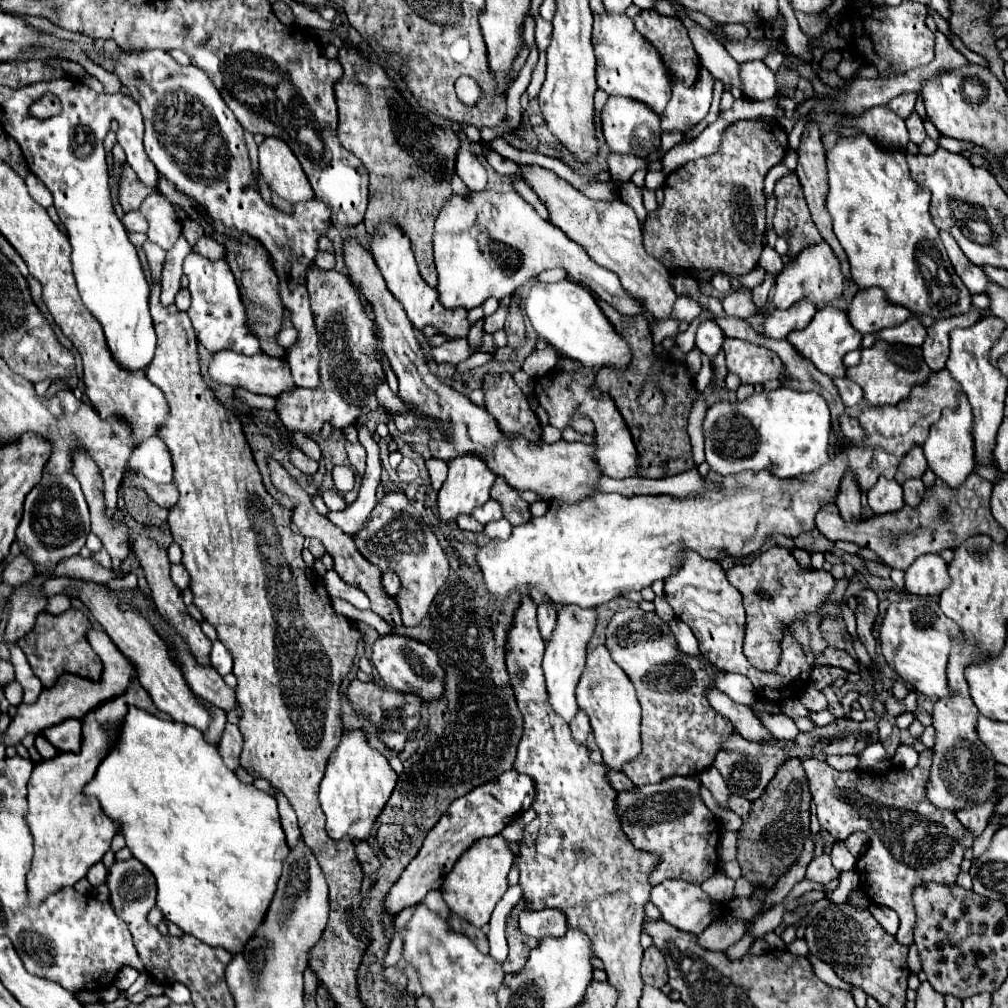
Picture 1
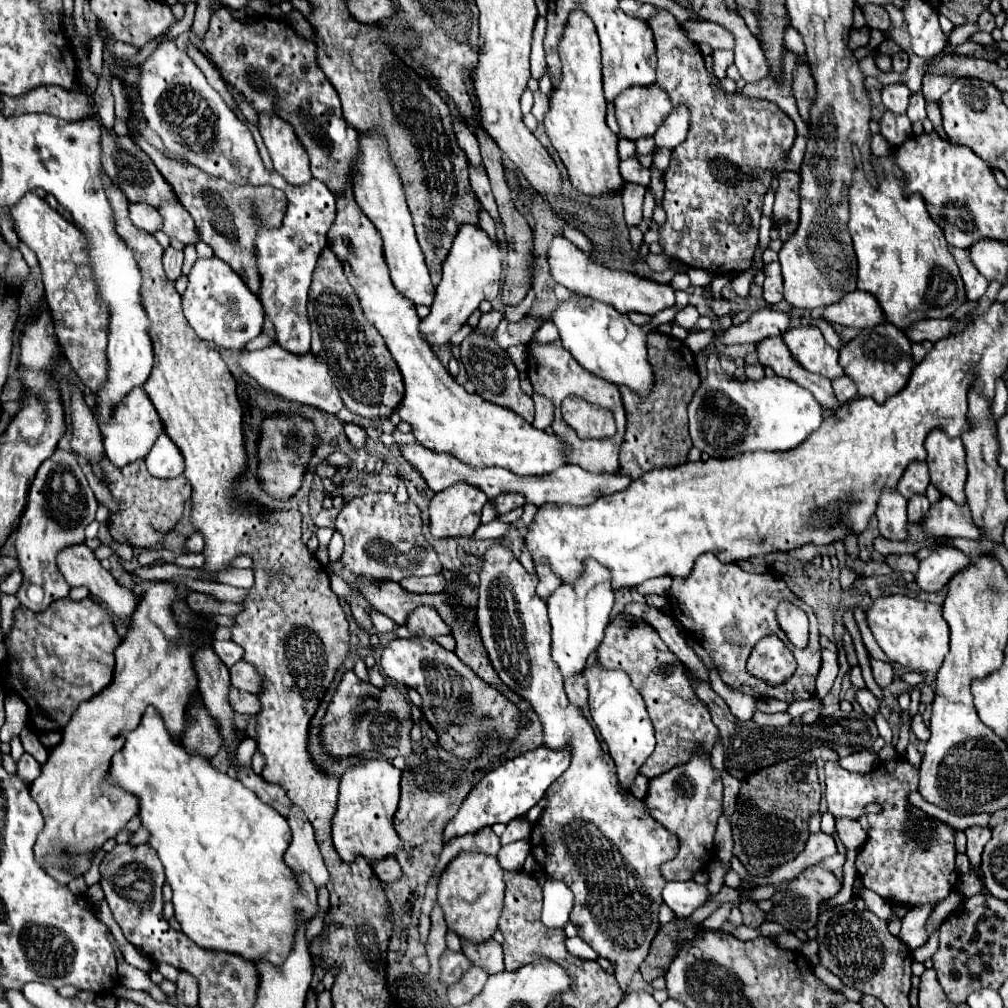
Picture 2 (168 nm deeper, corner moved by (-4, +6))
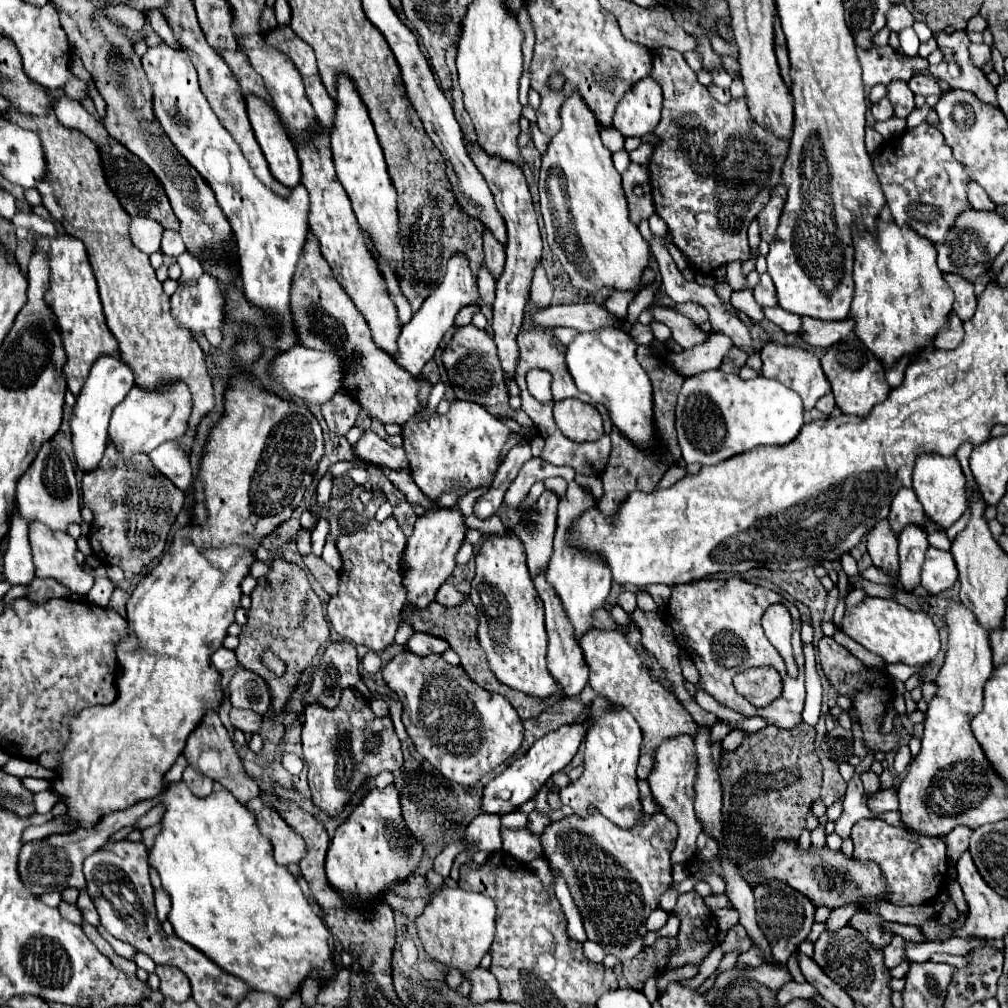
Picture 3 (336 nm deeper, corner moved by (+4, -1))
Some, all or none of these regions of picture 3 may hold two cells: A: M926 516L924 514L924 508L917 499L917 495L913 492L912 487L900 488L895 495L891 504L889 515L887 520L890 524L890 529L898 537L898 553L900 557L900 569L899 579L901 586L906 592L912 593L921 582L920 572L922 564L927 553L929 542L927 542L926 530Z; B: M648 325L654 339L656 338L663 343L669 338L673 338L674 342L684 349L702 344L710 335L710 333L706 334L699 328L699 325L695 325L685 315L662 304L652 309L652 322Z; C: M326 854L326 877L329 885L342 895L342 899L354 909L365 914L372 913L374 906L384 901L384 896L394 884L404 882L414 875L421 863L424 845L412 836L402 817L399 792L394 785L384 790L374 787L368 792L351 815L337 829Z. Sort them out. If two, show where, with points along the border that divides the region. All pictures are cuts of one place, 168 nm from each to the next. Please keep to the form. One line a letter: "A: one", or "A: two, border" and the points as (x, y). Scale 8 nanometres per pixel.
A: two, border (924, 531), (911, 522), (897, 536)
B: two, border (652, 319), (662, 321), (670, 329), (672, 337)
C: one

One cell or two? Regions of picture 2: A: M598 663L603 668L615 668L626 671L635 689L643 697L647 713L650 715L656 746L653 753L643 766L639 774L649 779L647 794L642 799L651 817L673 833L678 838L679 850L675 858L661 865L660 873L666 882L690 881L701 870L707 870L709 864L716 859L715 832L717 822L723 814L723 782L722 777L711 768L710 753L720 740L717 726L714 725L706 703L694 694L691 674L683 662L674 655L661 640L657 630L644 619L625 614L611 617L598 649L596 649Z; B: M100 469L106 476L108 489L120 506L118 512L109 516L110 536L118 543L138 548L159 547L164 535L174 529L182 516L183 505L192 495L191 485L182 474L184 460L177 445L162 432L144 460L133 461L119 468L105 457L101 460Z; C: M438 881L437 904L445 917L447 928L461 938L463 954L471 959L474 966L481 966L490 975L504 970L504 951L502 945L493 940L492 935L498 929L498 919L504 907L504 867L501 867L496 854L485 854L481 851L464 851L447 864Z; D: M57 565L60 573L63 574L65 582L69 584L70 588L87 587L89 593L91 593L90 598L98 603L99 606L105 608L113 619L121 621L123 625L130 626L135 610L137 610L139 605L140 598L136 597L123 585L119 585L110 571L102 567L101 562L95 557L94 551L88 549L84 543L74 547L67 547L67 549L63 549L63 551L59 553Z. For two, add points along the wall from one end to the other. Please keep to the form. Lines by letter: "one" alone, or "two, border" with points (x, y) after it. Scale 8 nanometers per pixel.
A: two, border (709, 754), (696, 751), (684, 763), (673, 766), (649, 780)
B: two, border (144, 460), (148, 471), (158, 478), (171, 478), (182, 474)
C: two, border (461, 938), (466, 937), (474, 942), (491, 938)
D: one

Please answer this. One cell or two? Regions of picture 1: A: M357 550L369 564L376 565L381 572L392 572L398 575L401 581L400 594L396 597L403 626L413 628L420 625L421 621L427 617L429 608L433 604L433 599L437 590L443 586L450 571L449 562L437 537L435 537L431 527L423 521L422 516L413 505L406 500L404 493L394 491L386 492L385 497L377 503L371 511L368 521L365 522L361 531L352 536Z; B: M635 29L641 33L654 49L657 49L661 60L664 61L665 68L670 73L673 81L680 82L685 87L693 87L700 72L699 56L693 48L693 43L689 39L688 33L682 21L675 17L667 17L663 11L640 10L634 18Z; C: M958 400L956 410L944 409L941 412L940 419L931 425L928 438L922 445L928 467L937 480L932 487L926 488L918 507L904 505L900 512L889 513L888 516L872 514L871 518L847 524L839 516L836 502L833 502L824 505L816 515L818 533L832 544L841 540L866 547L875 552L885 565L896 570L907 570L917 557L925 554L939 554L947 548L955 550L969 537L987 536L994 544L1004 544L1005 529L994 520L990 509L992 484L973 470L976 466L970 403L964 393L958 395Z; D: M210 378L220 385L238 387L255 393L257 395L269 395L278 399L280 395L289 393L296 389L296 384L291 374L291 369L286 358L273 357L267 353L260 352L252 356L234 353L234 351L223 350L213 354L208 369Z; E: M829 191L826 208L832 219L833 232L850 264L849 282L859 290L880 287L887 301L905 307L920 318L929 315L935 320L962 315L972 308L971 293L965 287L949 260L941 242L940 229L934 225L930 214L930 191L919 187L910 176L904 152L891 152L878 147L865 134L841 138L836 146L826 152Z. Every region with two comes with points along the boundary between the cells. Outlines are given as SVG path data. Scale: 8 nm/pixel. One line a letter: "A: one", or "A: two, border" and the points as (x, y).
A: one
B: one
C: two, border (973, 472), (960, 484), (953, 487), (937, 478)
D: one
E: one

